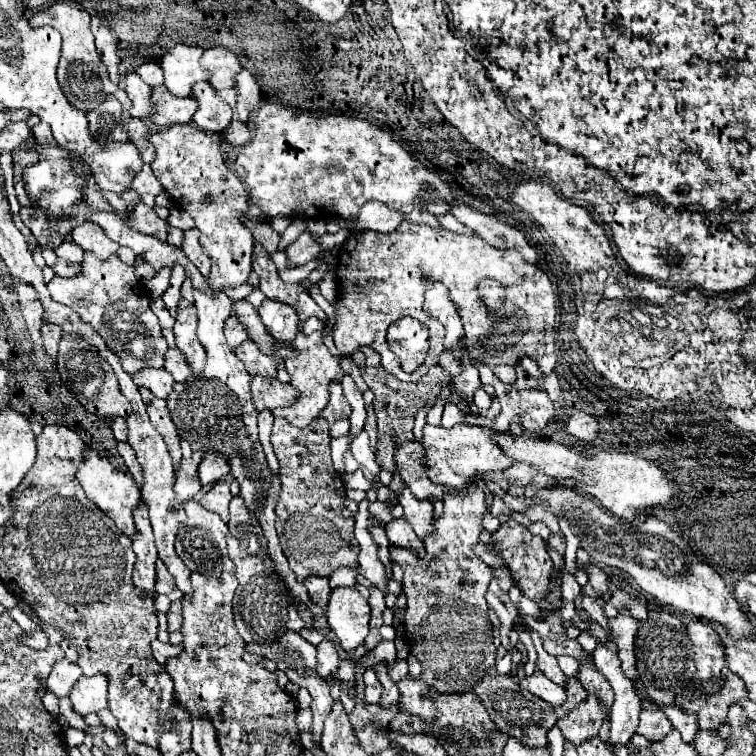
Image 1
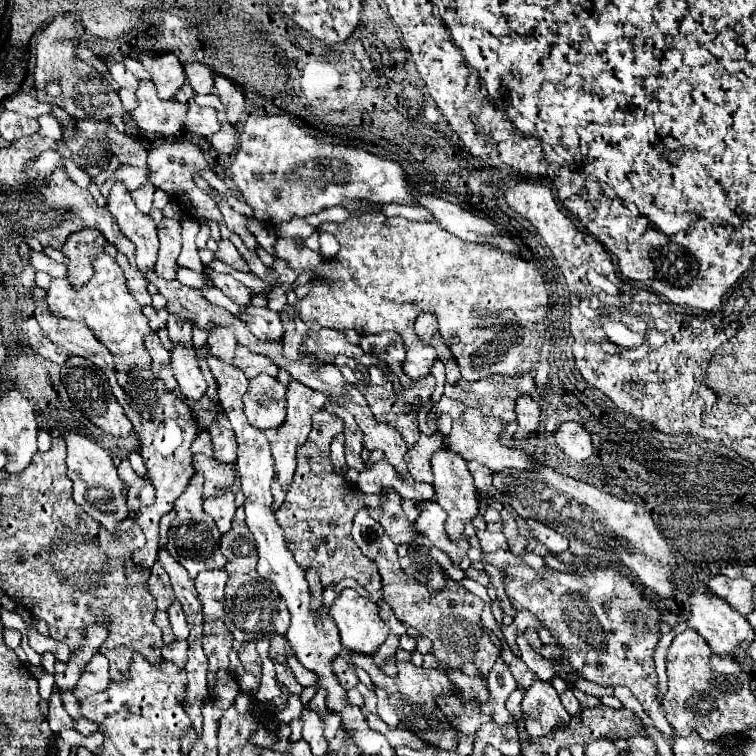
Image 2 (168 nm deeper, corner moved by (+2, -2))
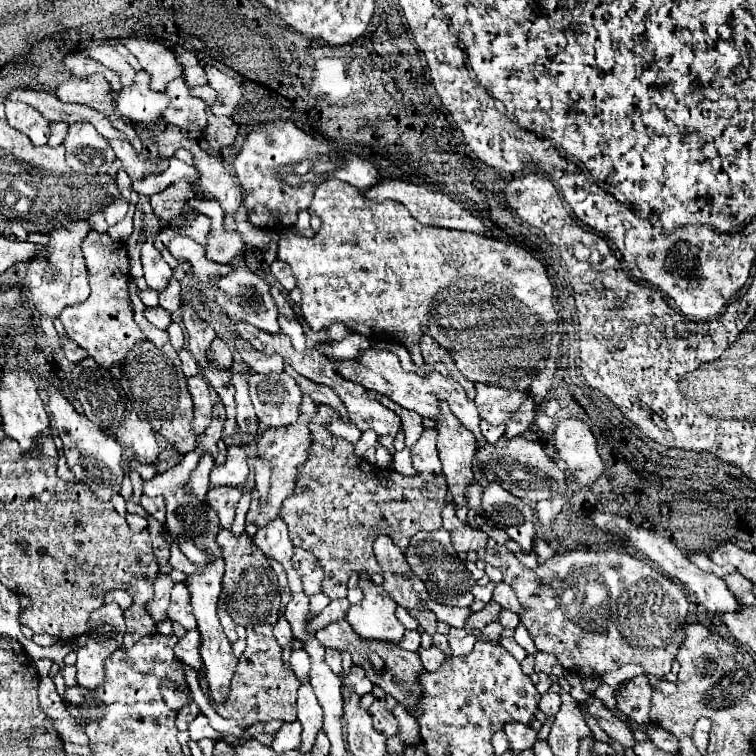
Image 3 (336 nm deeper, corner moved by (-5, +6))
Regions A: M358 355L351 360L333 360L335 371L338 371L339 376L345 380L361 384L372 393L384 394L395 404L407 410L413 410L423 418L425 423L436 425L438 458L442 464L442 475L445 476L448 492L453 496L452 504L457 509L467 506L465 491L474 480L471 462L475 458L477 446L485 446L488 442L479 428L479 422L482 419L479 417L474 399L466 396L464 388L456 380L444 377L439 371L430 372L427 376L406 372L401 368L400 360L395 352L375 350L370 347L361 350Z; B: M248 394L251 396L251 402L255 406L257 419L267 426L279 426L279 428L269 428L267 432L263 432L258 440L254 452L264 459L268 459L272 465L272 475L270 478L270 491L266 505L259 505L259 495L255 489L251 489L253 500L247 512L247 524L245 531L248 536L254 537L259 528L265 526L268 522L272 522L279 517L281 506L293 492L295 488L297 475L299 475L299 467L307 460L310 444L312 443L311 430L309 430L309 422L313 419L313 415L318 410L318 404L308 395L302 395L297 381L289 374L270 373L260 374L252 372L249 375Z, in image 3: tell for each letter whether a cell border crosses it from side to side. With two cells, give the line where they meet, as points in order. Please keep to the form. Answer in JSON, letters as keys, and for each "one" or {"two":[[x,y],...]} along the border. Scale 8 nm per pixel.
{"A":{"two":[[435,423],[439,418],[439,404],[443,402],[474,435],[474,440],[478,444]]},"B":{"two":[[302,395],[298,408],[298,417],[293,423],[279,426]]}}

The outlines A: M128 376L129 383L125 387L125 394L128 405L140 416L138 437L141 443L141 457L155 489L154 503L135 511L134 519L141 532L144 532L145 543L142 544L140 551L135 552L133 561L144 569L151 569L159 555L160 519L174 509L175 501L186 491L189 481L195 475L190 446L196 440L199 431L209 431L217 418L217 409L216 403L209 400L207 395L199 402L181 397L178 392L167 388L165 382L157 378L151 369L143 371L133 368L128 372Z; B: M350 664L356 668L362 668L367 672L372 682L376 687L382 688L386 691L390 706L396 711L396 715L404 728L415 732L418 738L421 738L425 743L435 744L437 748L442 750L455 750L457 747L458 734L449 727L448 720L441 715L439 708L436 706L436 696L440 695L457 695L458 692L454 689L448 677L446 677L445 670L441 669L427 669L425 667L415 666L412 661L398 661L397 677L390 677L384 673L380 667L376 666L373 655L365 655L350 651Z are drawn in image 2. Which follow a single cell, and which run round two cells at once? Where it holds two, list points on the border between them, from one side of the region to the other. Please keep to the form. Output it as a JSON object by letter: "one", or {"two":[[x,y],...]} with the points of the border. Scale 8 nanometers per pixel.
{"A":{"two":[[183,397],[183,400],[191,410],[192,417],[199,430]]},"B":"one"}

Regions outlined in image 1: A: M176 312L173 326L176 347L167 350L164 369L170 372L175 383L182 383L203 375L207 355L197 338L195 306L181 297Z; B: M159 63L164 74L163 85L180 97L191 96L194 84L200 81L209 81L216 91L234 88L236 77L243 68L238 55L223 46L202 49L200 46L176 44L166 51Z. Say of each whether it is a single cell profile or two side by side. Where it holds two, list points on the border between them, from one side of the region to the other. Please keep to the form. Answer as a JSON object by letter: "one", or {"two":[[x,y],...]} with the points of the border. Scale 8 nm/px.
{"A":{"two":[[176,347],[189,363],[195,376]]},"B":{"two":[[205,49],[201,54],[200,62],[210,73],[209,80]]}}

